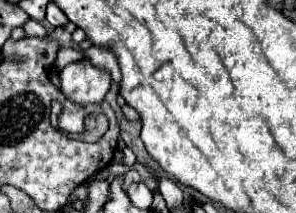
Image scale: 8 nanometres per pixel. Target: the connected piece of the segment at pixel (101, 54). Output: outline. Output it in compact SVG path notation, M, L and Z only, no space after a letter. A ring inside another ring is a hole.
M93 45L85 51L85 57L95 65L95 67L101 67L101 69L107 69L111 75L113 75L113 83L119 87L119 81L121 81L121 71L119 65L117 65L117 57L115 53L109 49L109 47L98 47Z

